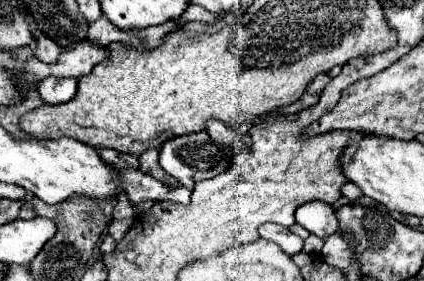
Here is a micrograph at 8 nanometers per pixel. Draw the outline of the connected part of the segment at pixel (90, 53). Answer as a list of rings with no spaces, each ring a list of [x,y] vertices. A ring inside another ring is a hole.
[[[83,40],[83,44],[71,44],[71,48],[63,50],[63,60],[59,60],[59,64],[45,64],[41,60],[29,60],[27,62],[27,70],[31,74],[35,74],[39,80],[43,80],[45,76],[53,74],[53,76],[85,76],[93,70],[95,64],[99,64],[101,60],[105,60],[109,56],[107,48],[99,48],[99,46],[91,46],[87,40]]]

